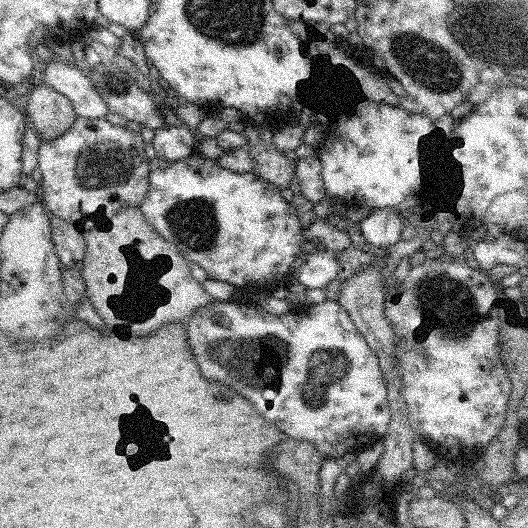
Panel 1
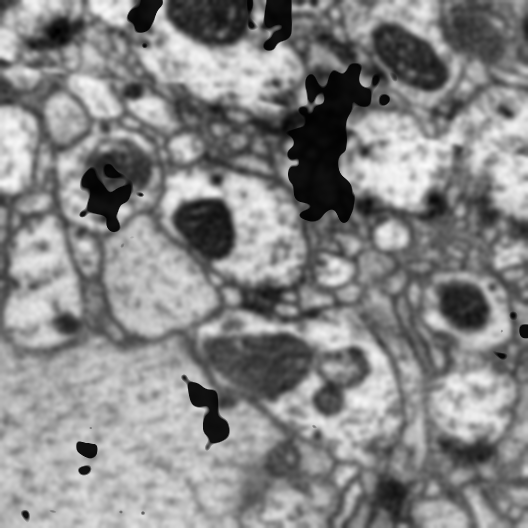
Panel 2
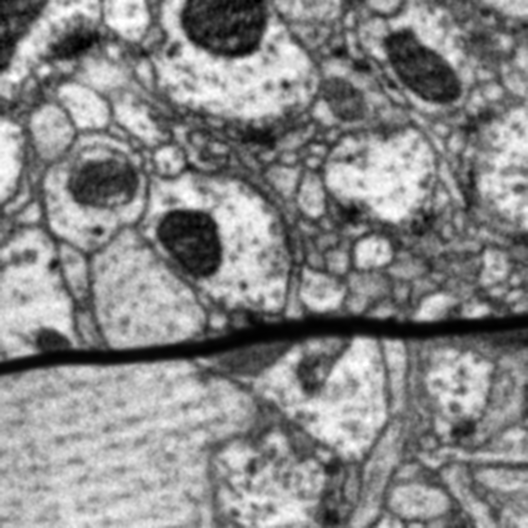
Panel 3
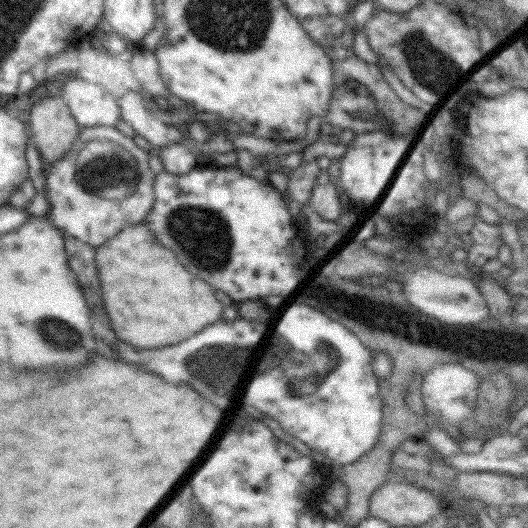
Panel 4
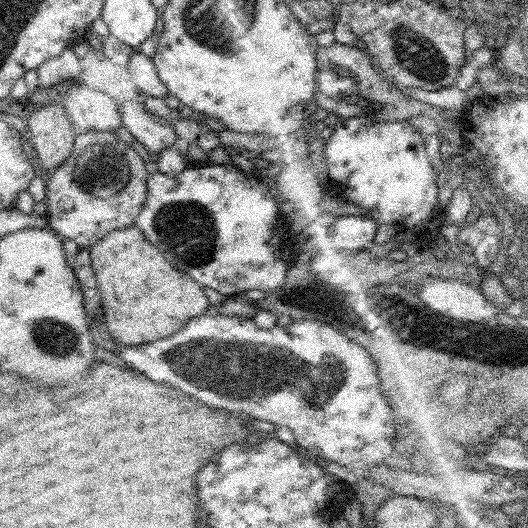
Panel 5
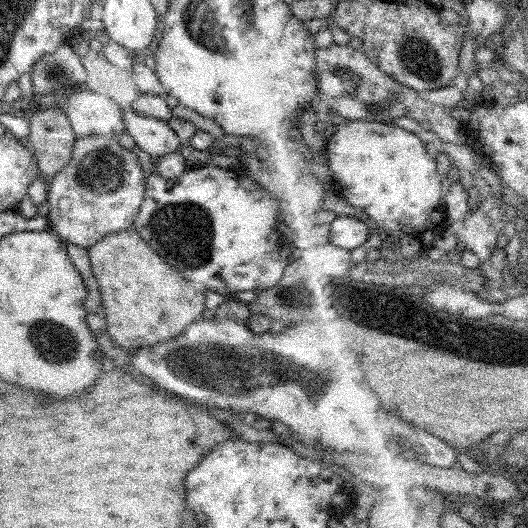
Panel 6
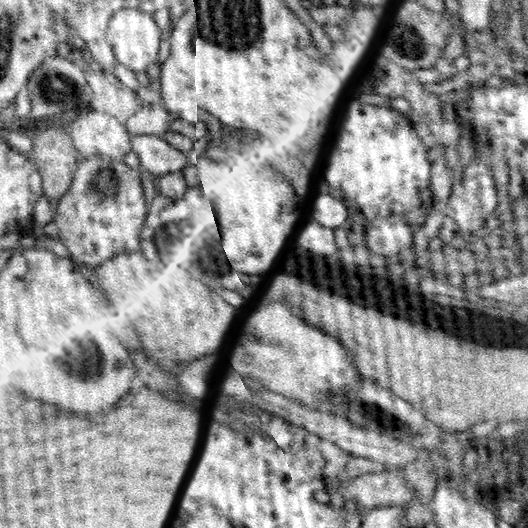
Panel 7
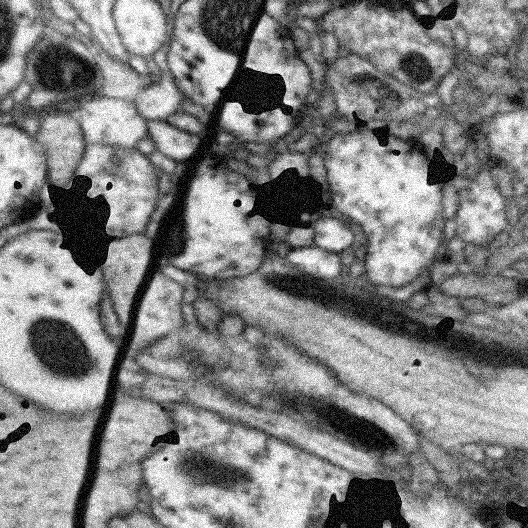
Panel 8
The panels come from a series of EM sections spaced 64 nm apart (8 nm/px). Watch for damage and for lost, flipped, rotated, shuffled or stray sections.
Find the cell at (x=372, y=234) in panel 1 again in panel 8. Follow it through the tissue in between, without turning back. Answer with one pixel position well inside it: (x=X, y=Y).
(x=332, y=235)

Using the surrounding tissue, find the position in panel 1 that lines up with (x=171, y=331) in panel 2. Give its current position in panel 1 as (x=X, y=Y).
(x=156, y=328)

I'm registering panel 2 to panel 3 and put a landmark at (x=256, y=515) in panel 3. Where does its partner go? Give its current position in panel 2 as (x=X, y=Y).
(x=272, y=527)

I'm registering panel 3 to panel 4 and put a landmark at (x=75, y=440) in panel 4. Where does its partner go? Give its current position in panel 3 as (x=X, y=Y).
(x=64, y=415)

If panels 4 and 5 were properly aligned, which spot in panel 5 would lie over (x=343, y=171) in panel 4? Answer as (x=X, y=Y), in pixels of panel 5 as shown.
(x=325, y=155)

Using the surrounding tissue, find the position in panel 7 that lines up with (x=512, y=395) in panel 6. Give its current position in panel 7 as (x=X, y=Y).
(x=510, y=379)

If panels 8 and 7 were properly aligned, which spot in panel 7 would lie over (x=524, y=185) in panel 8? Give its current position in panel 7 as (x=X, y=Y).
(x=517, y=161)

